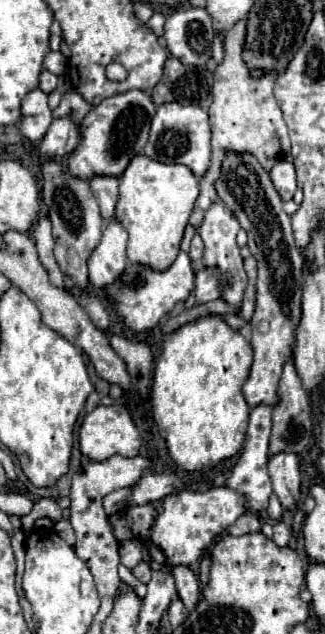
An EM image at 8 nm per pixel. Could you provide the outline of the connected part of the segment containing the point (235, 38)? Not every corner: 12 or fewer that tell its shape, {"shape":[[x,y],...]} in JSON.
{"shape":[[247,20],[225,30],[213,72],[211,166],[189,222],[217,192],[227,150],[271,170],[291,148],[275,100],[277,72],[243,60]]}

